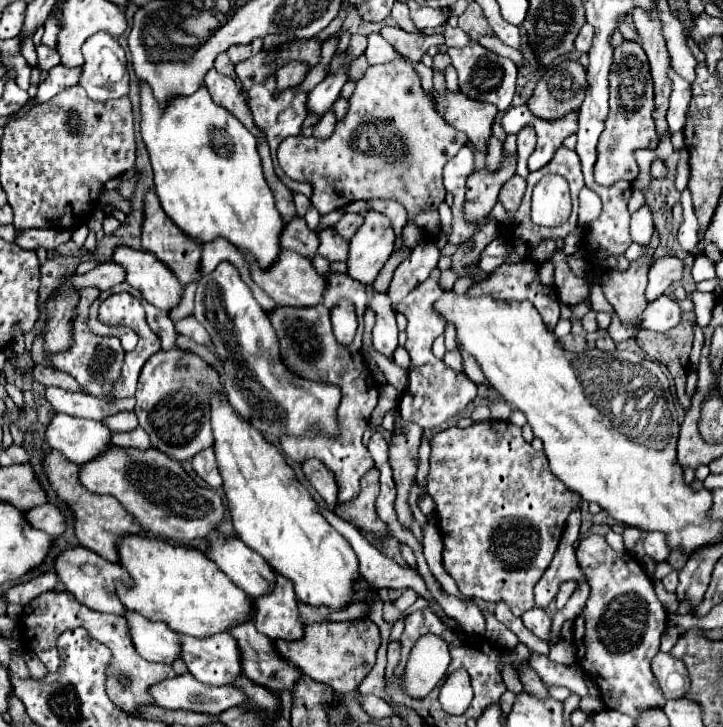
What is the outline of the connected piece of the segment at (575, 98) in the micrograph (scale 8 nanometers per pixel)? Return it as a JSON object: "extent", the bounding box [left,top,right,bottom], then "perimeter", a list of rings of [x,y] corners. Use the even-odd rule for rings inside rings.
{"extent":[527,60,585,120],"perimeter":[[[563,60],[541,76],[527,106],[535,116],[555,120],[567,112],[579,110],[585,84],[585,68],[575,60]]]}

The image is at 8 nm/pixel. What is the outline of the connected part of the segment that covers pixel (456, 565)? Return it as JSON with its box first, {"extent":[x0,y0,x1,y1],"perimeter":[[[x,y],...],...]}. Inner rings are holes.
{"extent":[427,420,581,616],"perimeter":[[[487,420],[469,428],[451,426],[431,440],[431,470],[427,492],[437,504],[437,526],[443,534],[443,568],[449,572],[461,594],[485,602],[503,600],[515,616],[533,608],[533,586],[547,570],[571,510],[581,506],[581,496],[565,488],[549,468],[543,452],[515,438],[515,426],[509,422]]]}

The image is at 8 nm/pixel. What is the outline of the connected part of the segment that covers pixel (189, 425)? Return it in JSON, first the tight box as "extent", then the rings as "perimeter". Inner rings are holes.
{"extent":[135,348,219,462],"perimeter":[[[173,348],[169,352],[157,352],[153,354],[145,368],[141,370],[141,376],[139,376],[139,388],[137,388],[137,404],[135,404],[135,414],[139,418],[139,426],[149,434],[151,438],[151,444],[165,452],[167,456],[179,460],[179,462],[185,462],[185,460],[191,460],[197,452],[213,446],[213,434],[211,434],[211,424],[209,424],[209,396],[207,392],[203,392],[197,384],[199,380],[205,380],[205,382],[211,382],[211,384],[219,384],[219,374],[209,366],[205,364],[197,354],[189,354],[187,350],[181,350],[181,348]],[[177,362],[183,364],[183,368],[175,368]]]}

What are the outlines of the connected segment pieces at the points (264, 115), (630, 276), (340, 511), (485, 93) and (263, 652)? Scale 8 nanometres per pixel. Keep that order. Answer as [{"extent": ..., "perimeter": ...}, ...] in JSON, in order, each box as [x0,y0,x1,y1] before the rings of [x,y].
[{"extent":[249,76,311,196],"perimeter":[[[269,76],[269,80],[265,84],[257,84],[249,90],[249,108],[253,112],[253,120],[259,128],[265,130],[267,134],[267,140],[269,140],[269,148],[271,148],[271,156],[273,156],[273,166],[275,166],[275,174],[283,180],[283,184],[287,188],[291,188],[293,192],[299,192],[299,194],[305,194],[305,196],[311,196],[311,186],[309,184],[303,184],[303,182],[295,182],[291,180],[289,176],[285,176],[285,172],[281,170],[281,166],[277,164],[277,146],[289,138],[289,136],[297,136],[301,132],[301,124],[303,120],[307,118],[307,108],[305,108],[305,100],[307,100],[307,94],[297,90],[297,88],[289,88],[289,90],[283,90],[279,92],[277,96],[273,96],[275,92],[275,76]]]},{"extent":[601,232,659,328],"perimeter":[[[655,232],[651,244],[647,246],[647,254],[639,260],[631,262],[631,268],[627,272],[605,272],[601,278],[603,294],[613,304],[621,324],[639,328],[641,324],[641,312],[647,308],[645,300],[645,288],[647,288],[647,270],[653,256],[653,250],[659,244],[659,236]]]},{"extent":[335,468,389,542],"perimeter":[[[373,468],[361,478],[361,492],[357,498],[349,500],[349,504],[337,504],[335,514],[353,526],[357,526],[363,532],[371,532],[375,540],[383,542],[389,532],[387,524],[377,516],[375,500],[379,492],[379,470]]]},{"extent":[447,42,517,112],"perimeter":[[[469,42],[465,48],[449,48],[447,54],[451,56],[451,62],[459,74],[461,92],[465,92],[475,100],[495,104],[503,112],[511,106],[511,100],[515,94],[515,78],[517,78],[517,66],[513,64],[513,60],[503,58],[495,52],[489,52],[477,42]]]},{"extent":[229,620,301,692],"perimeter":[[[253,620],[233,626],[229,634],[237,640],[237,646],[241,648],[241,668],[243,674],[249,676],[249,680],[263,684],[273,692],[293,688],[301,672],[297,672],[295,666],[279,658],[273,642],[257,632]]]}]

